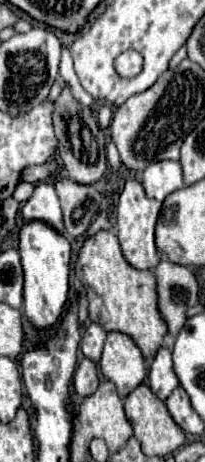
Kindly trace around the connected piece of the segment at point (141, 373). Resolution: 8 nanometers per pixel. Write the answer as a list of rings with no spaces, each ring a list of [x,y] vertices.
[[[109,332],[99,360],[101,374],[117,386],[119,398],[127,398],[145,378],[147,366],[137,344],[121,332]]]

